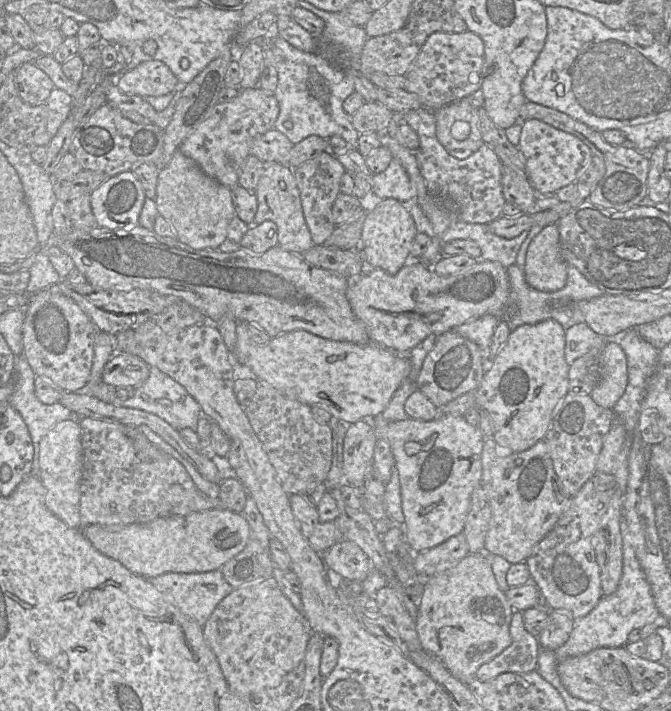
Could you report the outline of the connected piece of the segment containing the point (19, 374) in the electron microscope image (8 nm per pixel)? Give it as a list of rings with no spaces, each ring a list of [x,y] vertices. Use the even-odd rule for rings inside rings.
[[[24,355],[17,357],[15,388],[9,404],[21,415],[34,445],[31,475],[39,477],[39,443],[57,423],[72,419],[73,413],[60,402],[46,405],[35,394],[36,374]]]

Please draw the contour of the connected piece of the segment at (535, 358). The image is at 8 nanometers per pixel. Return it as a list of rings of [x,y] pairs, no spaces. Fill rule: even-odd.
[[[553,319],[525,324],[511,331],[506,344],[498,352],[490,369],[486,370],[478,389],[461,395],[438,408],[438,416],[463,416],[471,408],[485,409],[493,422],[493,440],[500,456],[525,451],[543,440],[550,426],[553,412],[569,393],[569,365],[565,360],[565,328]]]

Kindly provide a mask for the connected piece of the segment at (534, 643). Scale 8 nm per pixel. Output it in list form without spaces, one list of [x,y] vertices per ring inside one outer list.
[[[521,611],[513,612],[510,636],[511,644],[499,655],[482,664],[475,678],[488,681],[505,672],[526,673],[537,669],[540,645],[537,637],[526,630]]]

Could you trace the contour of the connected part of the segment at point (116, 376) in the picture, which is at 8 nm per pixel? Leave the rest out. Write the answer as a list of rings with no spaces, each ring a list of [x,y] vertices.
[[[115,353],[105,364],[101,381],[113,387],[135,388],[149,376],[149,366],[139,357],[128,353]]]

